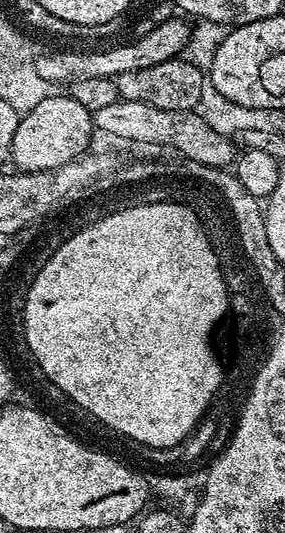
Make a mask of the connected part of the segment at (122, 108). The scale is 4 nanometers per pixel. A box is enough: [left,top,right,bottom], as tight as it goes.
[92,100,235,166]

